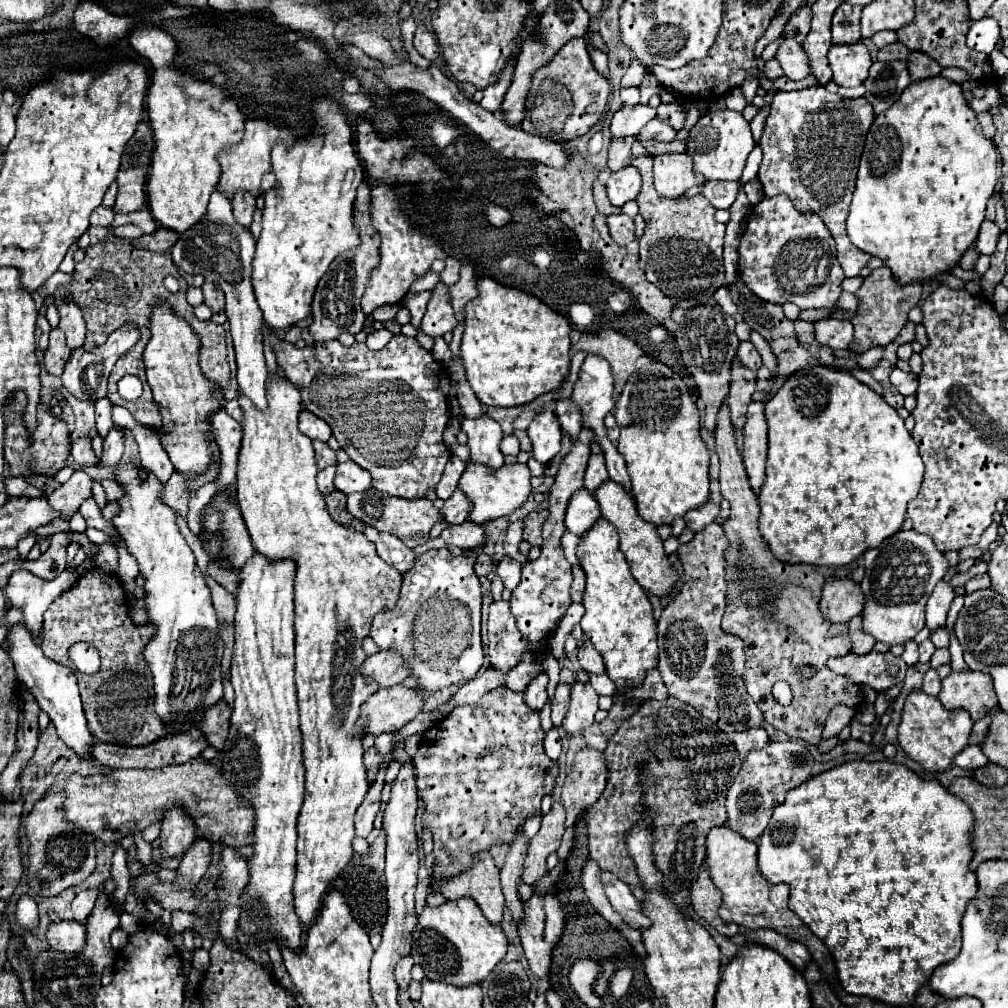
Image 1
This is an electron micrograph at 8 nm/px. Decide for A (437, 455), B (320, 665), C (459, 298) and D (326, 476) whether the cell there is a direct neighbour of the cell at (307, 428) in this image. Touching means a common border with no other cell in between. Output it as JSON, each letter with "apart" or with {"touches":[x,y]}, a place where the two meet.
{"A":{"touches":[321,419]},"B":{"touches":[299,428]},"C":"apart","D":"apart"}

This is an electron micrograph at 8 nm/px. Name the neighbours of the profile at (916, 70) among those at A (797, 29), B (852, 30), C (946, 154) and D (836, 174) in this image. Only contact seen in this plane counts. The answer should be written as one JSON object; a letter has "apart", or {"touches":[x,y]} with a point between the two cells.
{"A":"apart","B":"apart","C":{"touches":[925,78]},"D":"apart"}

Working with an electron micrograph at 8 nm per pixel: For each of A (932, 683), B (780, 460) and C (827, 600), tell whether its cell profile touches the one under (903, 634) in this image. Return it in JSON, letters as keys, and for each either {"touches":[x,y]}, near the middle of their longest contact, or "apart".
{"A":"apart","B":{"touches":[879,544]},"C":{"touches":[863,598]}}

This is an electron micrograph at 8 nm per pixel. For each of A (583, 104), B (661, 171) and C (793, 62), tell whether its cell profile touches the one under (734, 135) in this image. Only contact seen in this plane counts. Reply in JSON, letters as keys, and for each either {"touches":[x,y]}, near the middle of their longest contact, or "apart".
{"A":"apart","B":{"touches":[692,164]},"C":"apart"}

